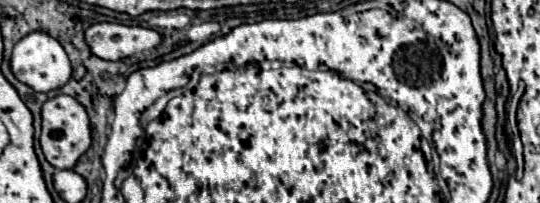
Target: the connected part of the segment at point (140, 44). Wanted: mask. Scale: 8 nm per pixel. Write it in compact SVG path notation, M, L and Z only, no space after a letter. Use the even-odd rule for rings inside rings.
M101 22L85 30L85 42L89 50L103 60L123 60L135 52L157 48L161 36L155 30L141 26Z

